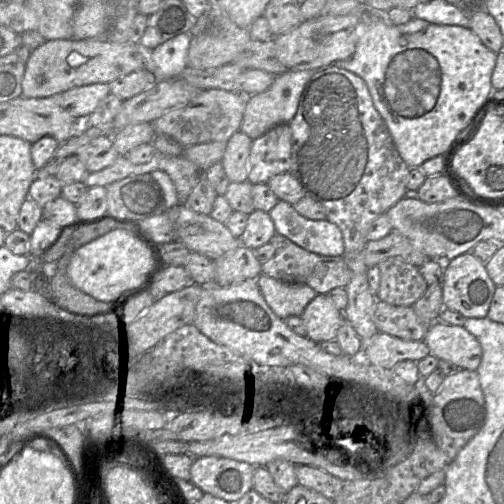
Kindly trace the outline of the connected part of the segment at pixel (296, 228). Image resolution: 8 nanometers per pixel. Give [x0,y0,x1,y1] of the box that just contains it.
[268,201,344,256]

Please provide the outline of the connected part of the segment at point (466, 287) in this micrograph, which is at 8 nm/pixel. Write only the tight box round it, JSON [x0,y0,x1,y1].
[443,252,496,319]

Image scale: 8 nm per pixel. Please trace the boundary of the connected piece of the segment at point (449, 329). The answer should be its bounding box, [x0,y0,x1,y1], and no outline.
[423,321,481,371]

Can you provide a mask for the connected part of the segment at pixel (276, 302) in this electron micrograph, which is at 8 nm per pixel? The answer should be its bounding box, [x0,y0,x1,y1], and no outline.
[257,274,317,319]

